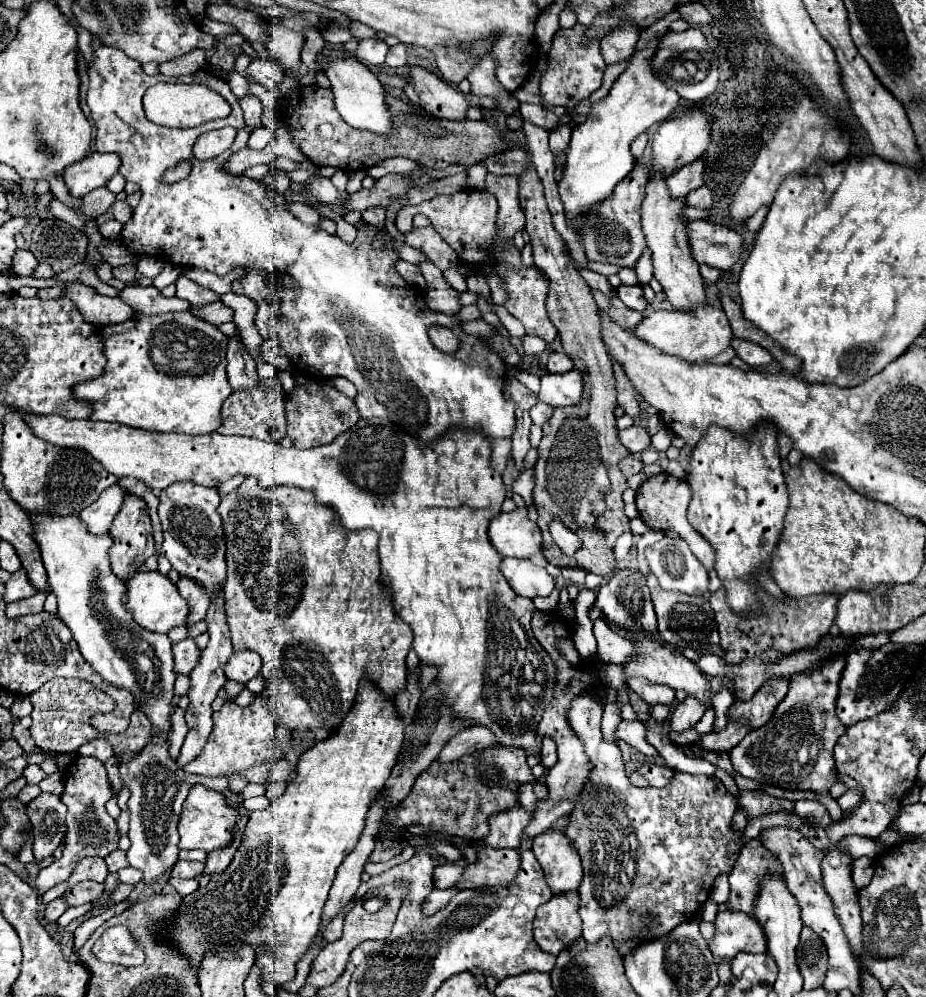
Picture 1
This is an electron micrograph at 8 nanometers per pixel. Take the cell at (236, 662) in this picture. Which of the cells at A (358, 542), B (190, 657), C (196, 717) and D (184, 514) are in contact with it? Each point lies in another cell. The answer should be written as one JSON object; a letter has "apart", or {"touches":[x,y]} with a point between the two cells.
{"A":{"touches":[256,652]},"B":"apart","C":{"touches":[225,664]},"D":"apart"}

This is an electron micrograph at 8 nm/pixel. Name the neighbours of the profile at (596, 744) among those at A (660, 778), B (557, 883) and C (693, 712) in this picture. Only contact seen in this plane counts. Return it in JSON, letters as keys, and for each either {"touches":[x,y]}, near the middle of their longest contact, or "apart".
{"A":{"touches":[664,785]},"B":{"touches":[578,856]},"C":"apart"}

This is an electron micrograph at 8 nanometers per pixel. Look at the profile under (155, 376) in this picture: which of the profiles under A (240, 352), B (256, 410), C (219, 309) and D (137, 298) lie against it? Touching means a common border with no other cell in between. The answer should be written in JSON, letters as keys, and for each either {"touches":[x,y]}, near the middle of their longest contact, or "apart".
{"A":{"touches":[226,366]},"B":{"touches":[221,408]},"C":{"touches":[202,318]},"D":{"touches":[161,312]}}

